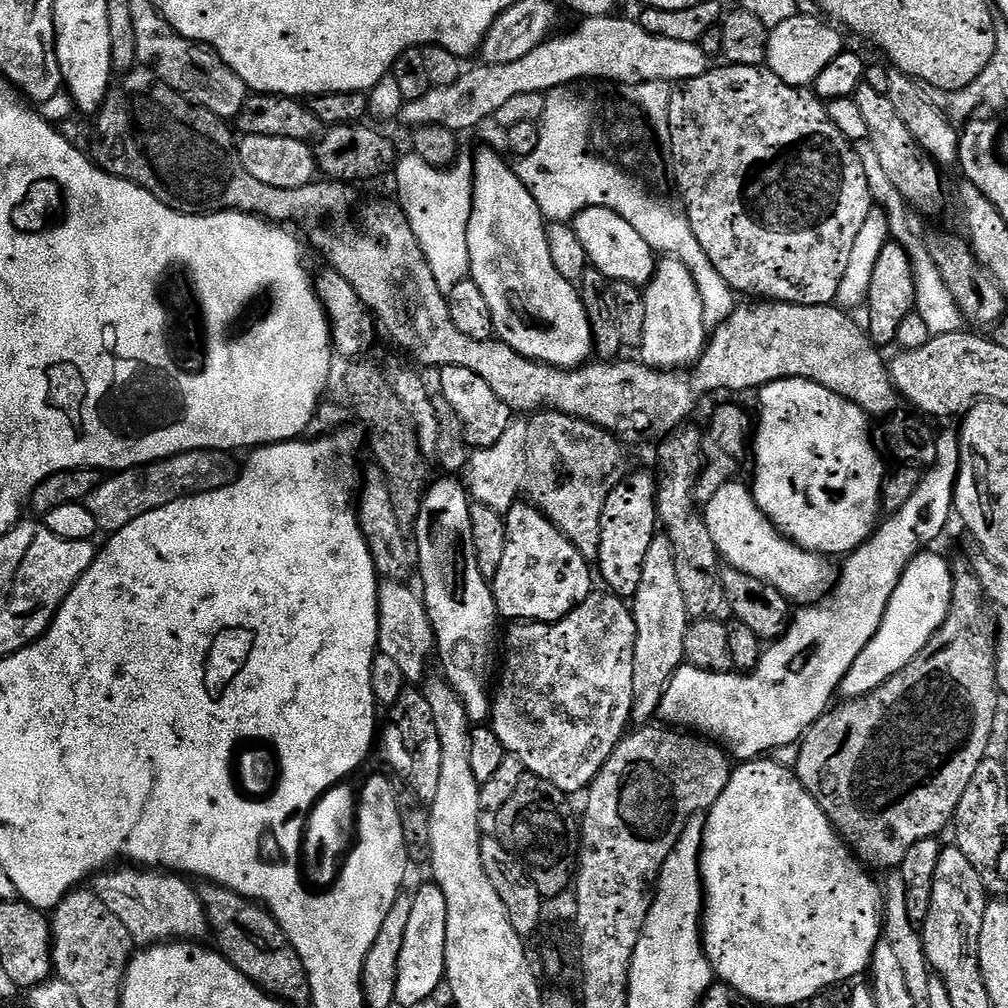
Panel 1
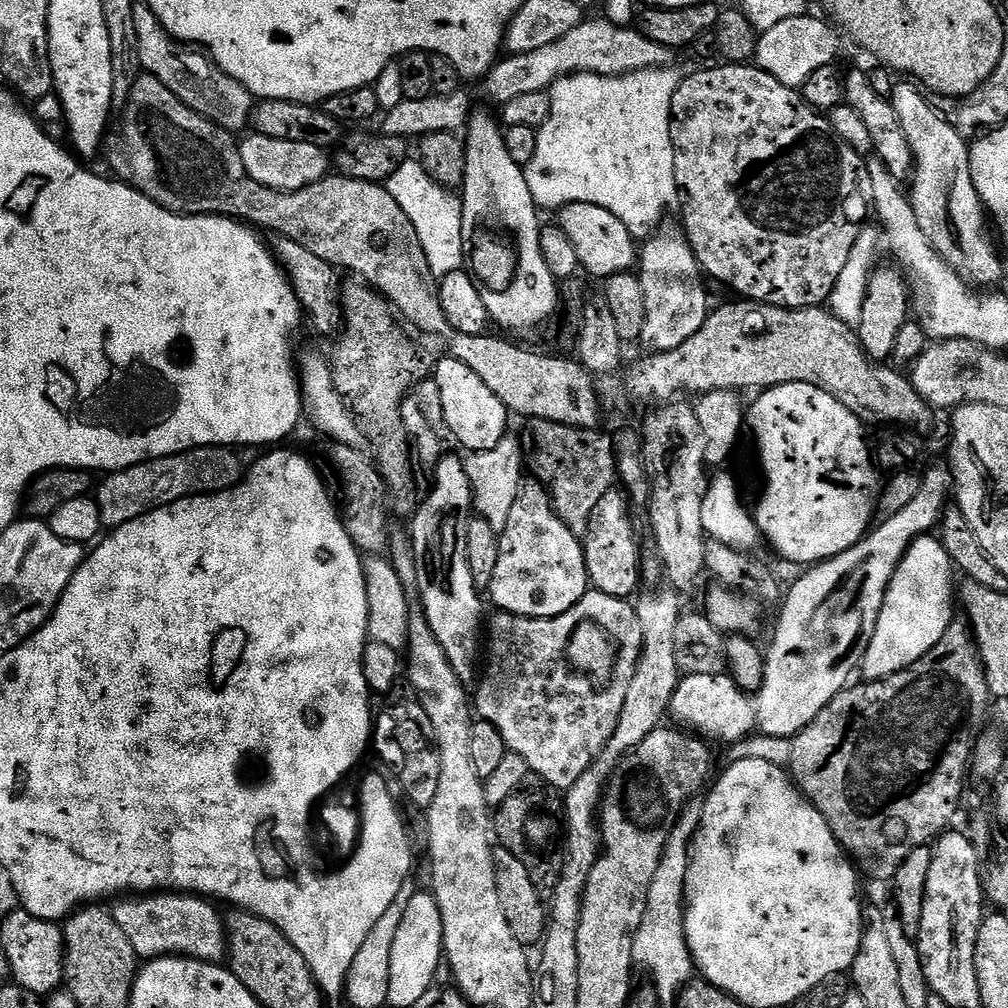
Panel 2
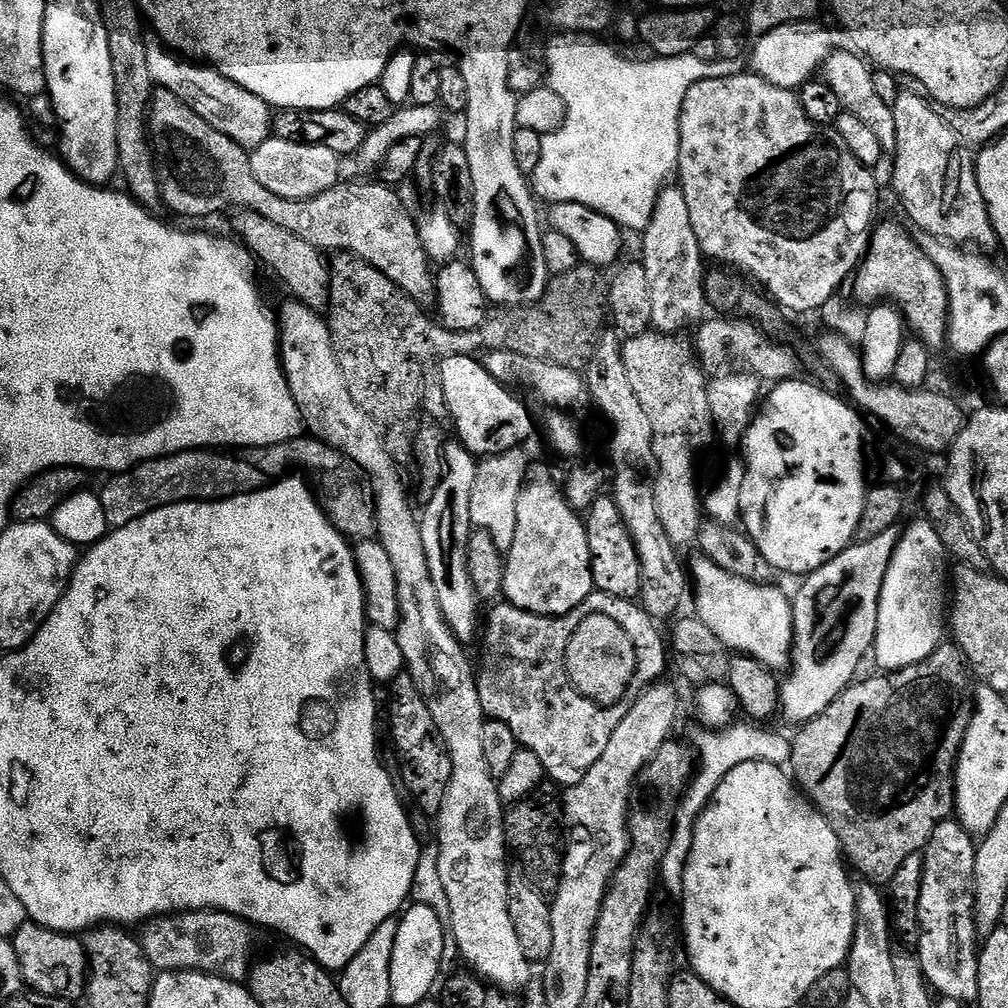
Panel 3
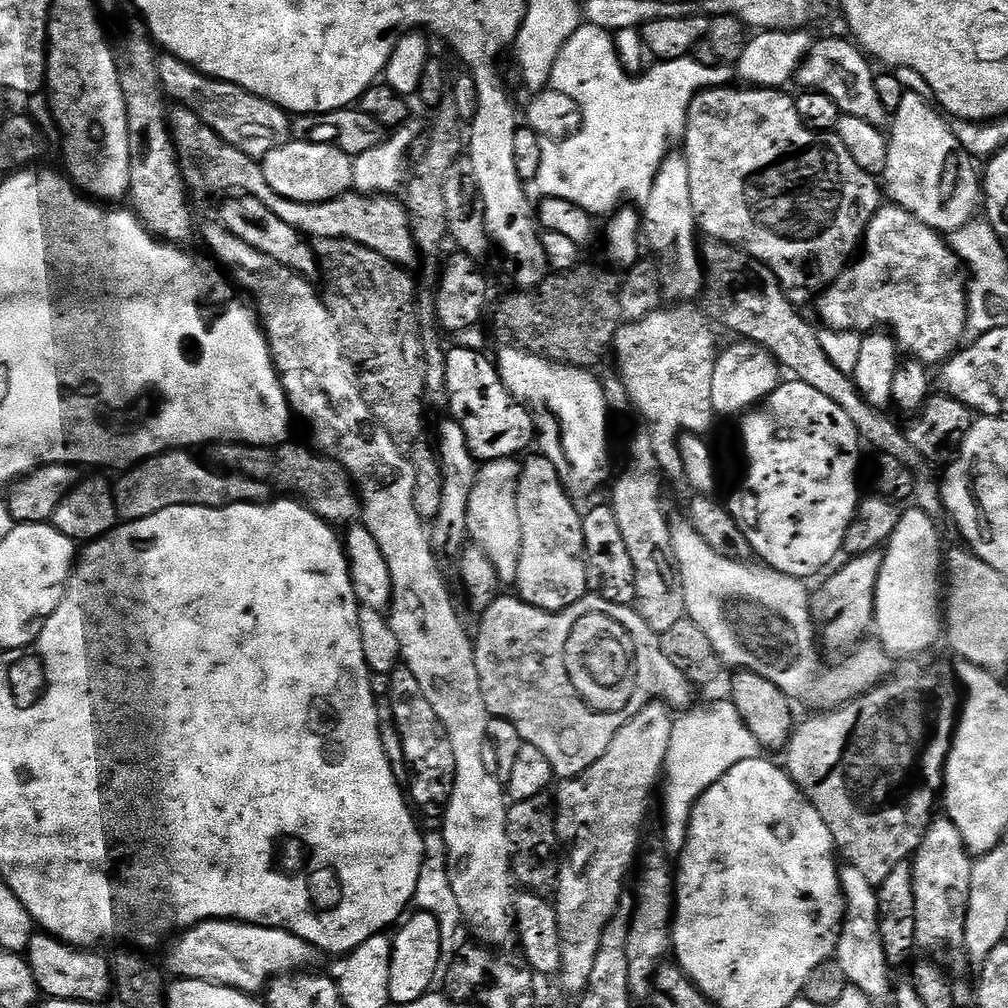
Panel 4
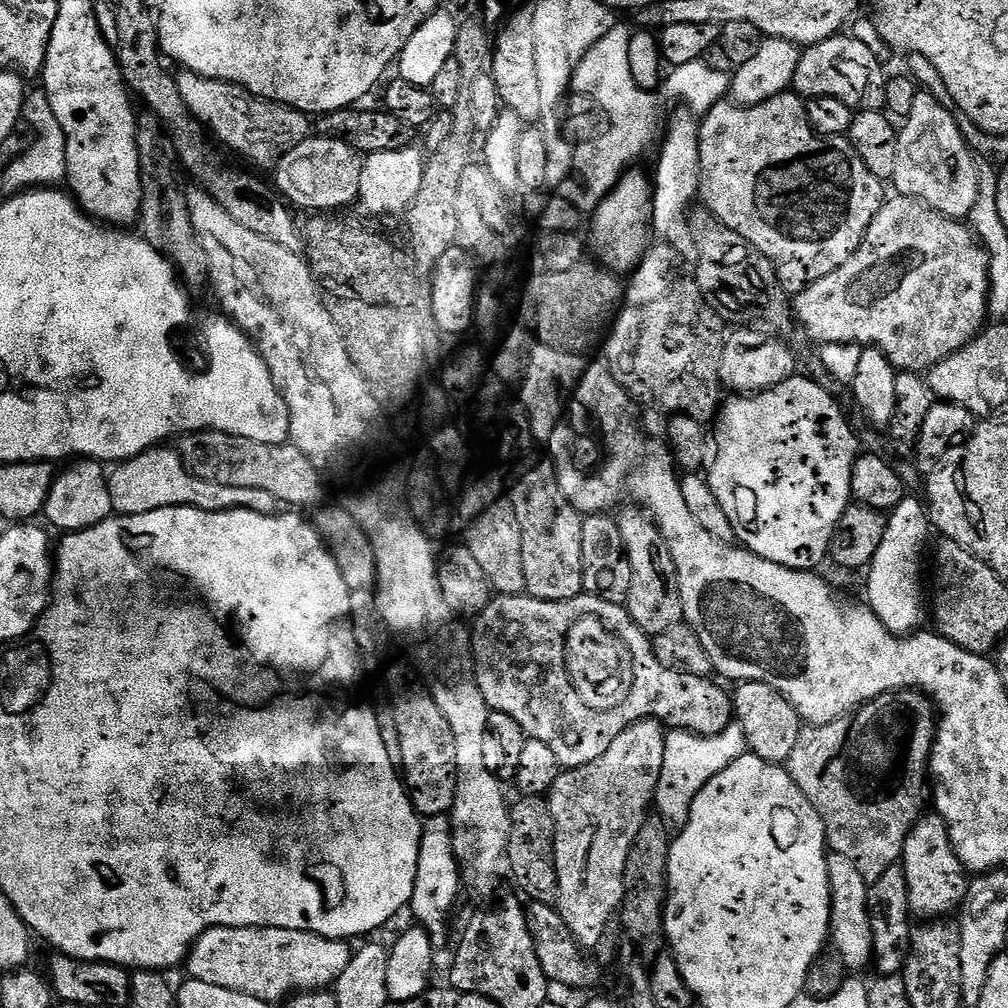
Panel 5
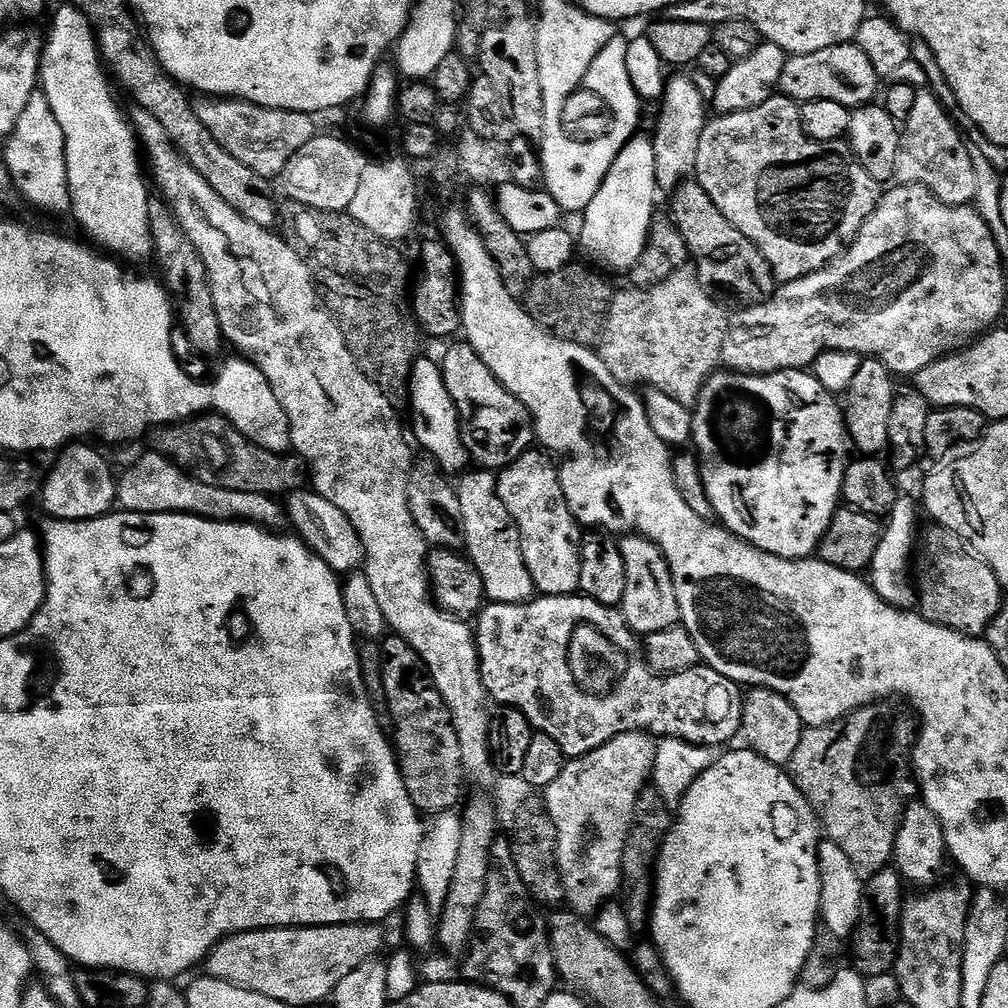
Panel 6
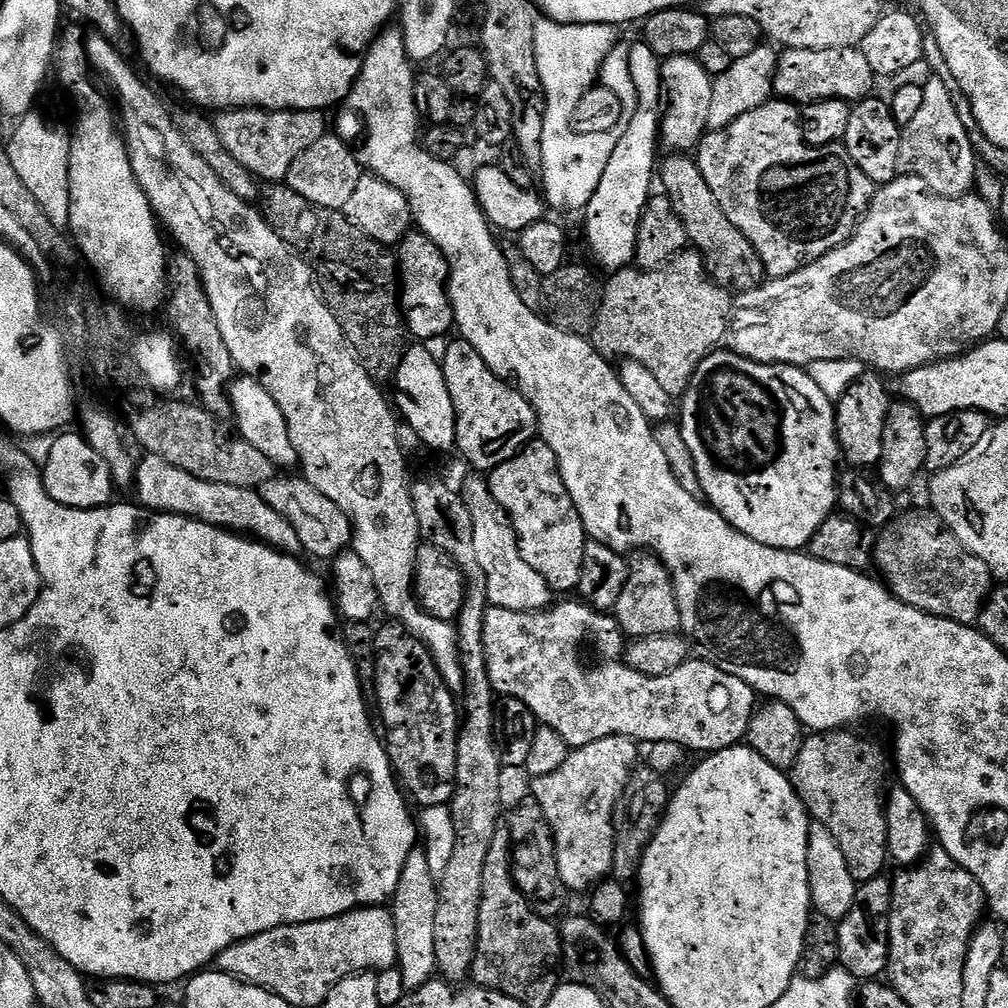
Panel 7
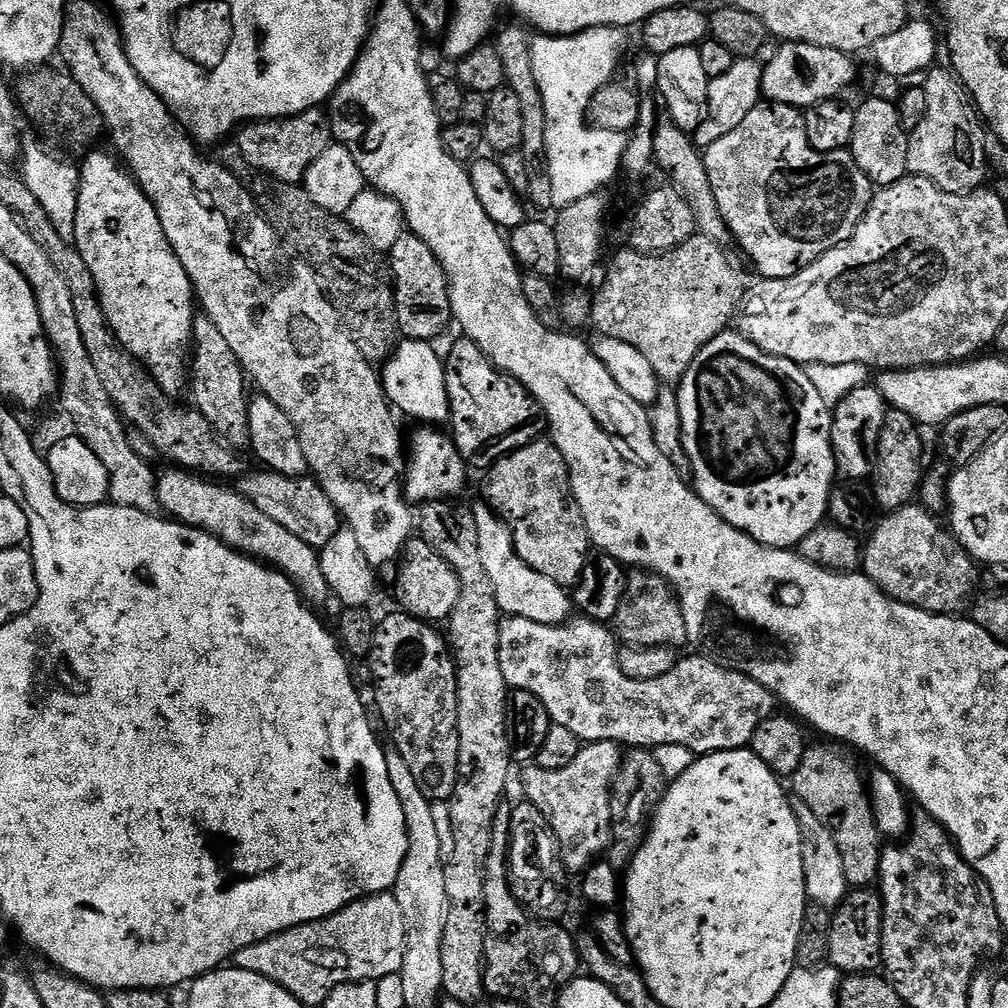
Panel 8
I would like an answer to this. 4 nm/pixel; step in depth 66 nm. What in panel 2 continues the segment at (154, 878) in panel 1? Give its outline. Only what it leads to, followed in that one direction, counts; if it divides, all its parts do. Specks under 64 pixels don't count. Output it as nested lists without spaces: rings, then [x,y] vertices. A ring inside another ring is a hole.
[[[175,890],[155,894],[128,894],[115,901],[110,911],[114,922],[122,926],[130,946],[141,961],[160,960],[164,956],[188,956],[211,964],[223,961],[228,954],[226,920],[211,899]]]

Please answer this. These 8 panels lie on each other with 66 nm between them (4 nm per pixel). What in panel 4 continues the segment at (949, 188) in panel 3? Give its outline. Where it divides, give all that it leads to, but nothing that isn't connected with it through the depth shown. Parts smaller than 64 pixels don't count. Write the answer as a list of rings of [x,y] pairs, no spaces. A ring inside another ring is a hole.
[[[912,90],[905,91],[901,105],[891,117],[892,132],[890,128],[888,161],[886,170],[882,174],[882,188],[887,199],[889,196],[892,199],[889,201],[895,207],[906,209],[923,224],[948,234],[948,231],[951,233],[953,230],[965,228],[967,224],[977,219],[976,208],[978,212],[982,204],[982,176],[978,168],[976,172],[973,157],[969,156],[967,150],[955,137],[951,123],[931,103],[929,104],[918,93]]]

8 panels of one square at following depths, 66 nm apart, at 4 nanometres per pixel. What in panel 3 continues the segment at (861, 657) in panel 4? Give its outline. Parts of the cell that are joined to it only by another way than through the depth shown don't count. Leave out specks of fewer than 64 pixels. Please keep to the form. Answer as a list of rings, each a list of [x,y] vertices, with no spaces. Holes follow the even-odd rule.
[[[702,554],[697,555],[692,568],[690,564],[690,584],[693,589],[696,587],[695,615],[718,634],[729,653],[749,656],[776,674],[789,667],[792,650],[792,600],[789,593],[787,596],[772,582],[755,584],[746,578],[738,578]]]

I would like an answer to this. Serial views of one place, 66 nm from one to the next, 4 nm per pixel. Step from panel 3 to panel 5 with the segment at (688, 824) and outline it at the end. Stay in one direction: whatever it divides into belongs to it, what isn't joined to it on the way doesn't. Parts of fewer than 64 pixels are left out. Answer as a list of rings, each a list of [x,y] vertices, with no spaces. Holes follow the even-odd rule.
[[[733,722],[713,736],[698,736],[694,732],[672,730],[665,735],[664,752],[660,755],[660,777],[656,782],[654,808],[668,824],[683,826],[688,820],[688,810],[697,793],[714,774],[730,766],[749,751],[748,742],[738,723]]]

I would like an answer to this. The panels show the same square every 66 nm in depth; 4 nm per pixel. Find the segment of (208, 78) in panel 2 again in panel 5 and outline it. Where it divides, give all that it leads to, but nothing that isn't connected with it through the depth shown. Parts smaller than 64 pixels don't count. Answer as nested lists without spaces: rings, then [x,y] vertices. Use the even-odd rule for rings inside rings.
[[[187,70],[179,74],[181,76],[175,77],[178,94],[182,94],[182,102],[189,112],[208,132],[212,131],[230,151],[237,152],[242,159],[260,168],[271,169],[287,152],[294,150],[294,146],[309,139],[309,117],[297,108],[254,96],[239,84],[207,80],[205,76]]]

